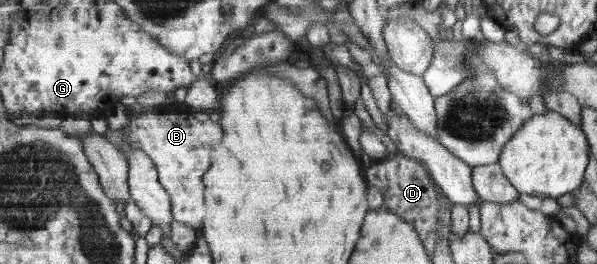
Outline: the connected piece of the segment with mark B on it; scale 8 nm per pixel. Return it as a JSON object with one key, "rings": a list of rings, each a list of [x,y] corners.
{"rings":[[[185,101],[159,104],[154,108],[154,114],[143,110],[142,114],[137,118],[130,118],[123,127],[132,140],[130,149],[144,150],[155,161],[161,184],[172,198],[174,220],[198,230],[201,230],[205,218],[203,176],[211,168],[213,148],[223,136],[221,128],[219,121],[197,120],[196,111]]]}

